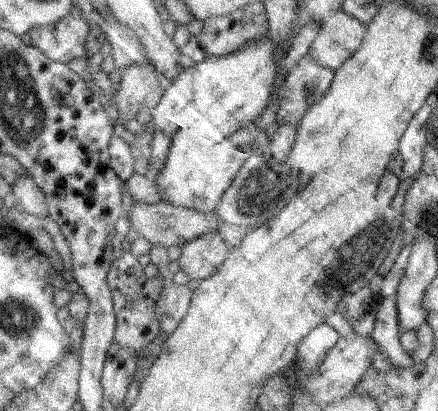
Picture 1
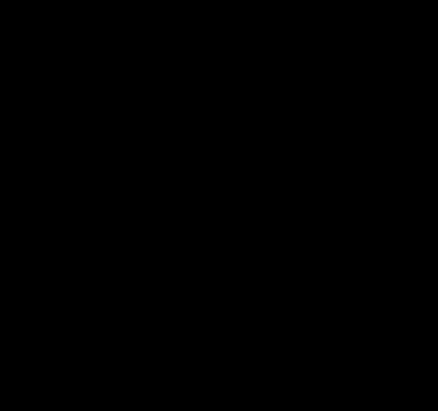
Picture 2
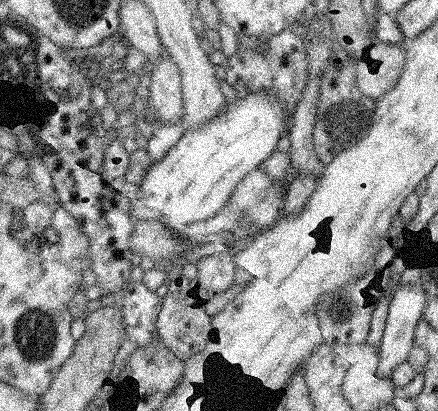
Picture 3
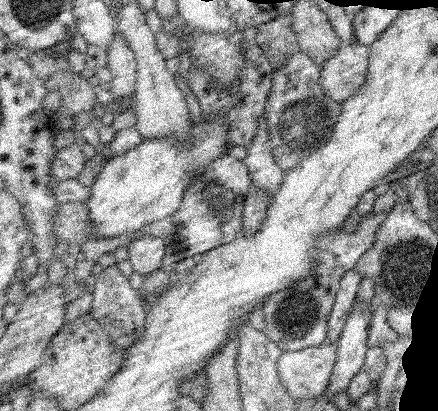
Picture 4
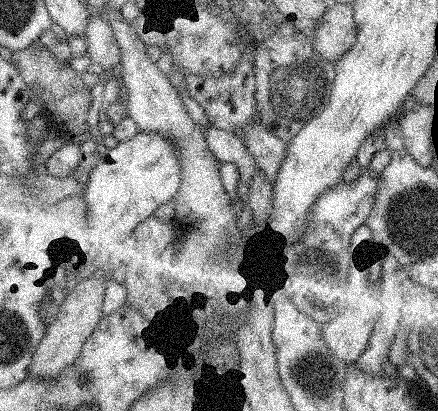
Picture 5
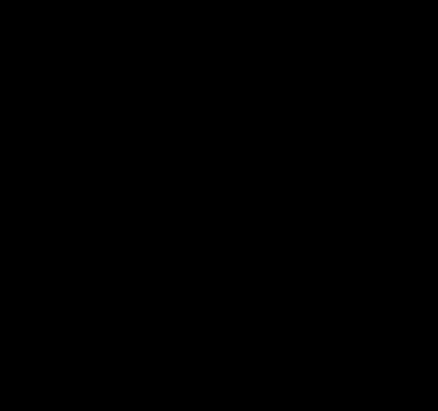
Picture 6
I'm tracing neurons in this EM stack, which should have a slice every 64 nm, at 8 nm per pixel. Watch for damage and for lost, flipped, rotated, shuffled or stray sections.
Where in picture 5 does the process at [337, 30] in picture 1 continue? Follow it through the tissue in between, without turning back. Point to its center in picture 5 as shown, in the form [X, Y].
[336, 34]

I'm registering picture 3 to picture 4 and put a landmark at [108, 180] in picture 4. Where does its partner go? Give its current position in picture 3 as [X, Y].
[151, 179]

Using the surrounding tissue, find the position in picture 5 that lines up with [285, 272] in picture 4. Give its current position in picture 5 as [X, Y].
[297, 238]

